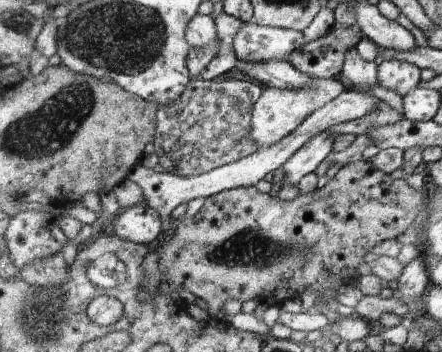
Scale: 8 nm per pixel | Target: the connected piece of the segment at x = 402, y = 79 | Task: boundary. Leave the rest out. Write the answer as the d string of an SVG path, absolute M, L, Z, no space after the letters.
M396 58L384 59L378 66L378 84L396 90L401 96L417 88L421 80L421 69L413 63Z

